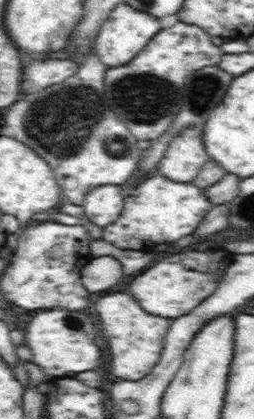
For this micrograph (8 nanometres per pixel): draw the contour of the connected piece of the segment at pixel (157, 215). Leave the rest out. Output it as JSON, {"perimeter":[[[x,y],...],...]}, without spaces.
{"perimeter":[[[162,174],[139,184],[124,200],[118,218],[102,227],[103,239],[118,248],[150,249],[160,242],[176,242],[193,233],[213,207],[212,199],[193,182],[174,182]]]}

